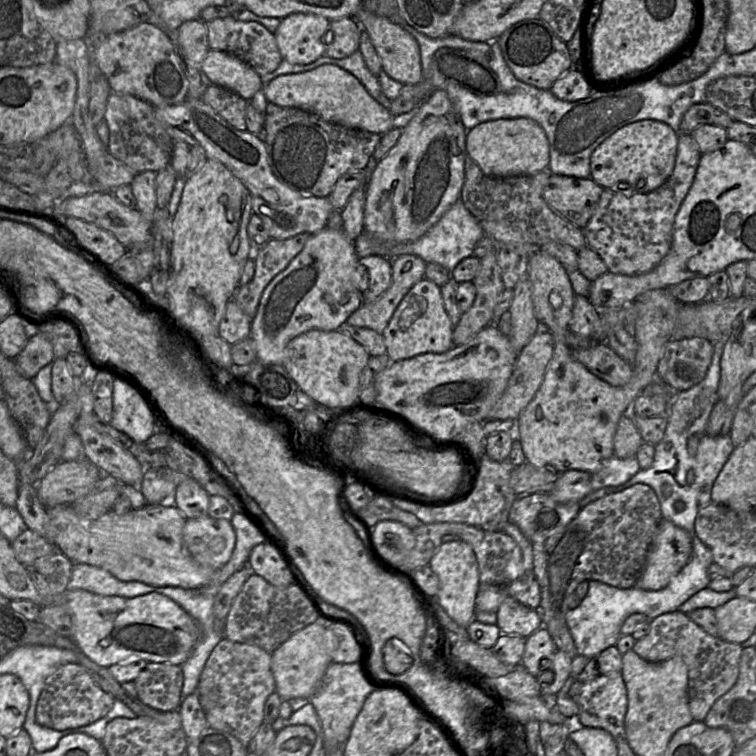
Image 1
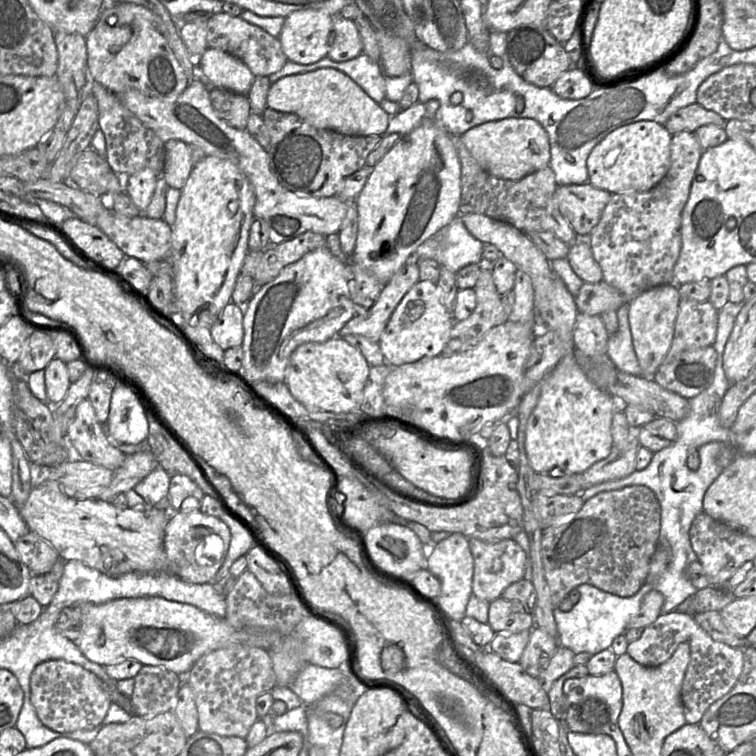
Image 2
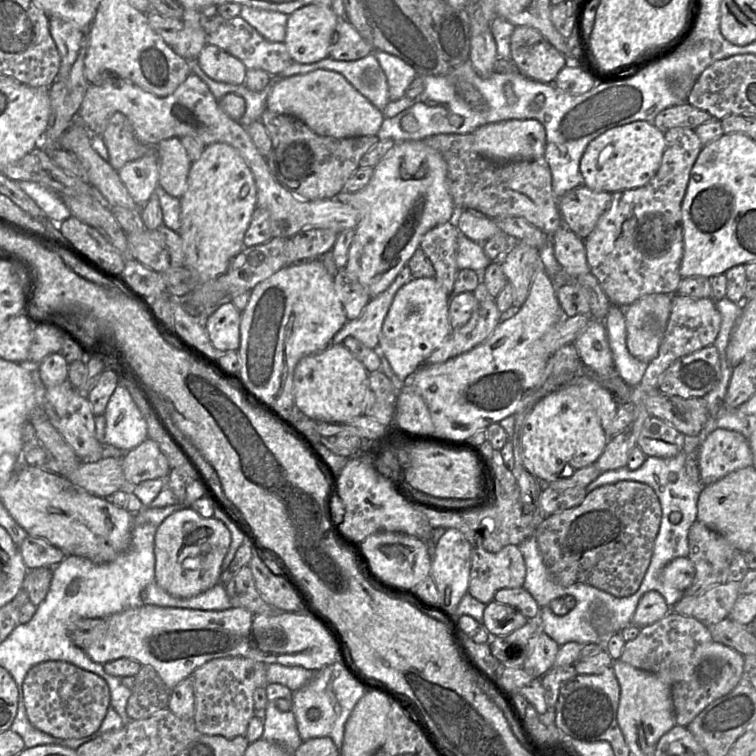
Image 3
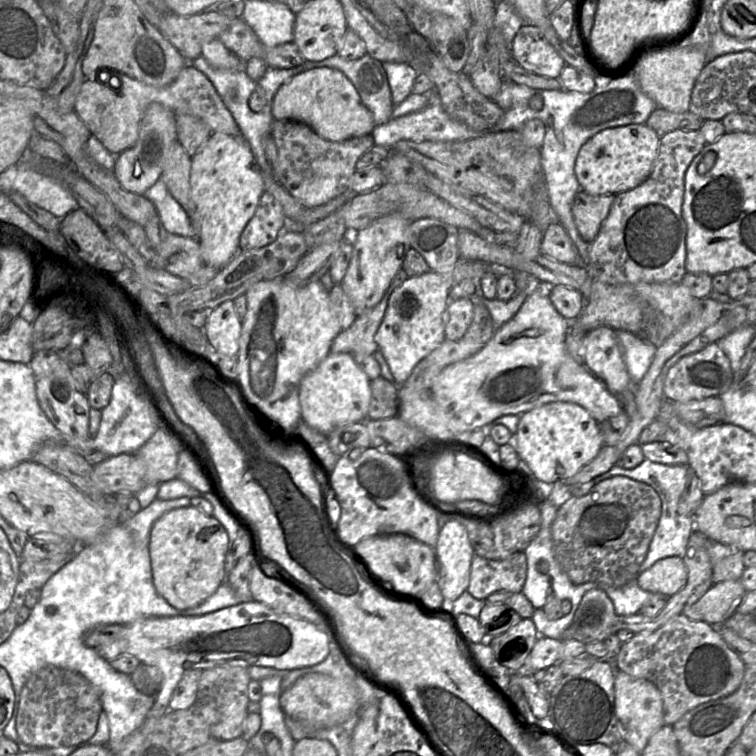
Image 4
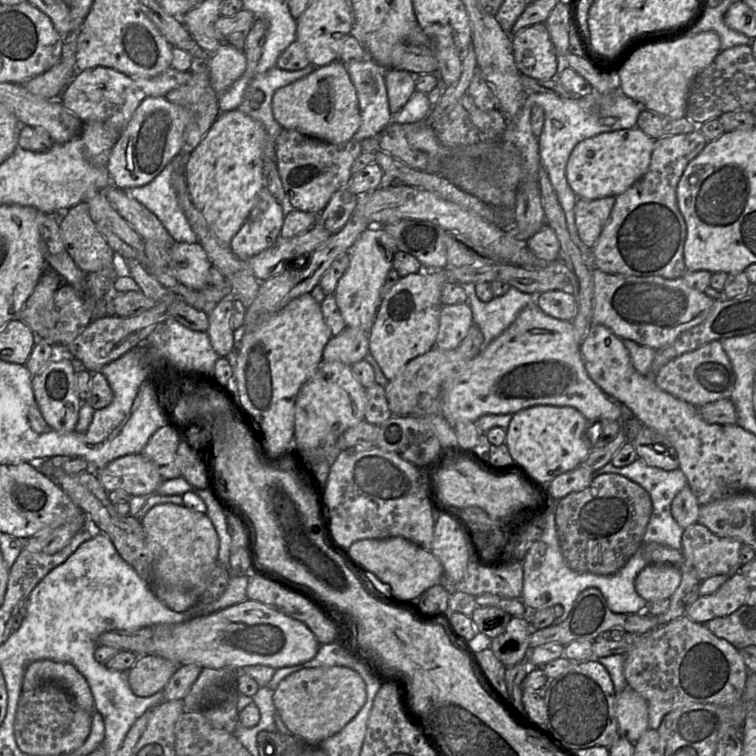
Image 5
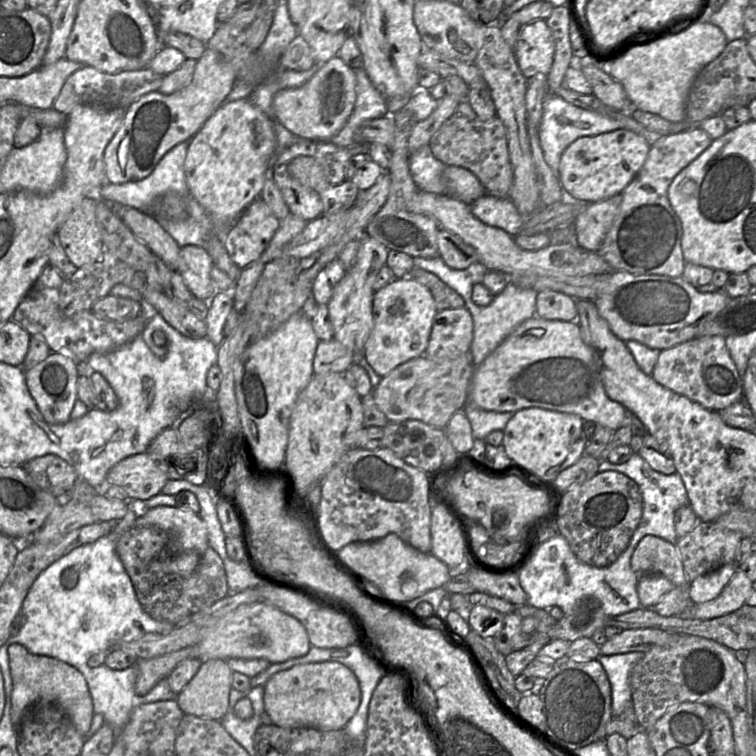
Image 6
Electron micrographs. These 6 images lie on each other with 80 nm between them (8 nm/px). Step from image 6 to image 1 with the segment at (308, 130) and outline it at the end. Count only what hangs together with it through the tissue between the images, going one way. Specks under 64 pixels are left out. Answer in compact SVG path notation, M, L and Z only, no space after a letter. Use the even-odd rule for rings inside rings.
M323 64L309 71L280 75L265 84L263 91L270 103L306 110L323 120L348 128L380 135L392 128L394 115L370 96L355 76L333 64Z

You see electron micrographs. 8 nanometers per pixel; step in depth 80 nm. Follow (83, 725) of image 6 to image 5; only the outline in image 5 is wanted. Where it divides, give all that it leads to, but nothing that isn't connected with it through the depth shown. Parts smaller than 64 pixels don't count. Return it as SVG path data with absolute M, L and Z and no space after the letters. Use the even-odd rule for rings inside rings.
M38 660L28 665L22 681L22 692L31 691L46 683L60 684L82 710L93 714L94 700L83 675L71 664Z

